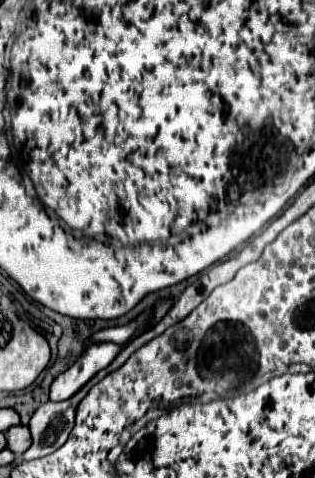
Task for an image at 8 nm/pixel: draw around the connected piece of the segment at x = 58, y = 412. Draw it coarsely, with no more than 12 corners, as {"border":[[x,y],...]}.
{"border":[[91,388],[63,402],[45,402],[29,422],[23,460],[43,458],[65,444],[75,410]]}

